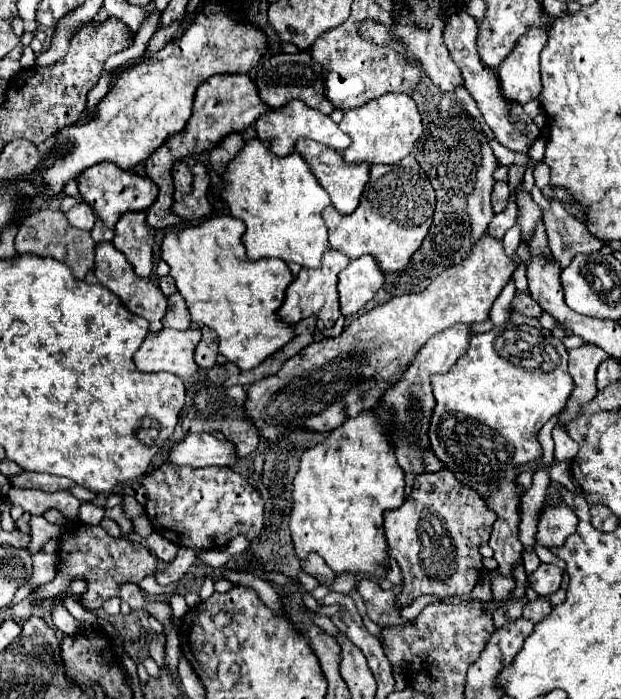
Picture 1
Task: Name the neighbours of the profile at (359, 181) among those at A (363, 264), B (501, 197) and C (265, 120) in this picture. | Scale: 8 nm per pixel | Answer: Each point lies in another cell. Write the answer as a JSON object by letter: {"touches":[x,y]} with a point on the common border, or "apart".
{"A":"apart","B":"apart","C":{"touches":[317,142]}}

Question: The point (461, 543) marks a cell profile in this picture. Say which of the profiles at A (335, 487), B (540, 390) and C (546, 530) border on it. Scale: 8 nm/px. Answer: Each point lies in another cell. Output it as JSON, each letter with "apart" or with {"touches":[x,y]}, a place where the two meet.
{"A":{"touches":[383,527]},"B":{"touches":[479,496]},"C":"apart"}

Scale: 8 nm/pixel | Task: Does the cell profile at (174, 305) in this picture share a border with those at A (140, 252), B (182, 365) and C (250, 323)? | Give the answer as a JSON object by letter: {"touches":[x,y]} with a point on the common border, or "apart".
{"A":"apart","B":{"touches":[176,328]},"C":{"touches":[186,306]}}

